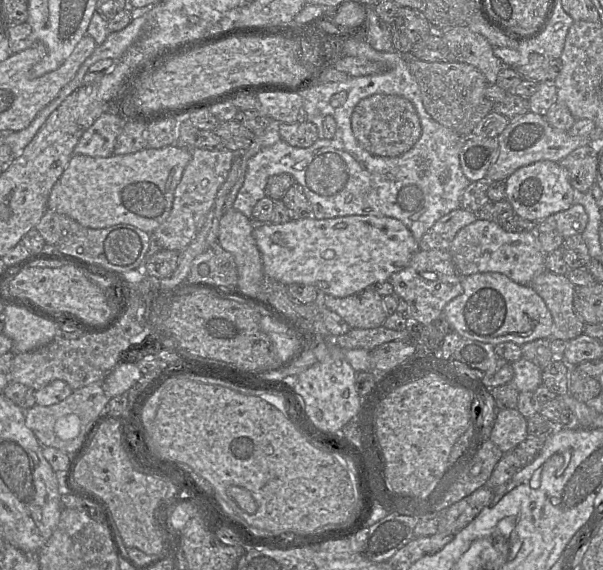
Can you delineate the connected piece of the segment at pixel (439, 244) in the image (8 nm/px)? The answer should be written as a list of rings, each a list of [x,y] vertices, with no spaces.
[[[458,208],[439,219],[418,244],[419,250],[449,250],[456,234],[464,227],[477,221],[474,212]]]

